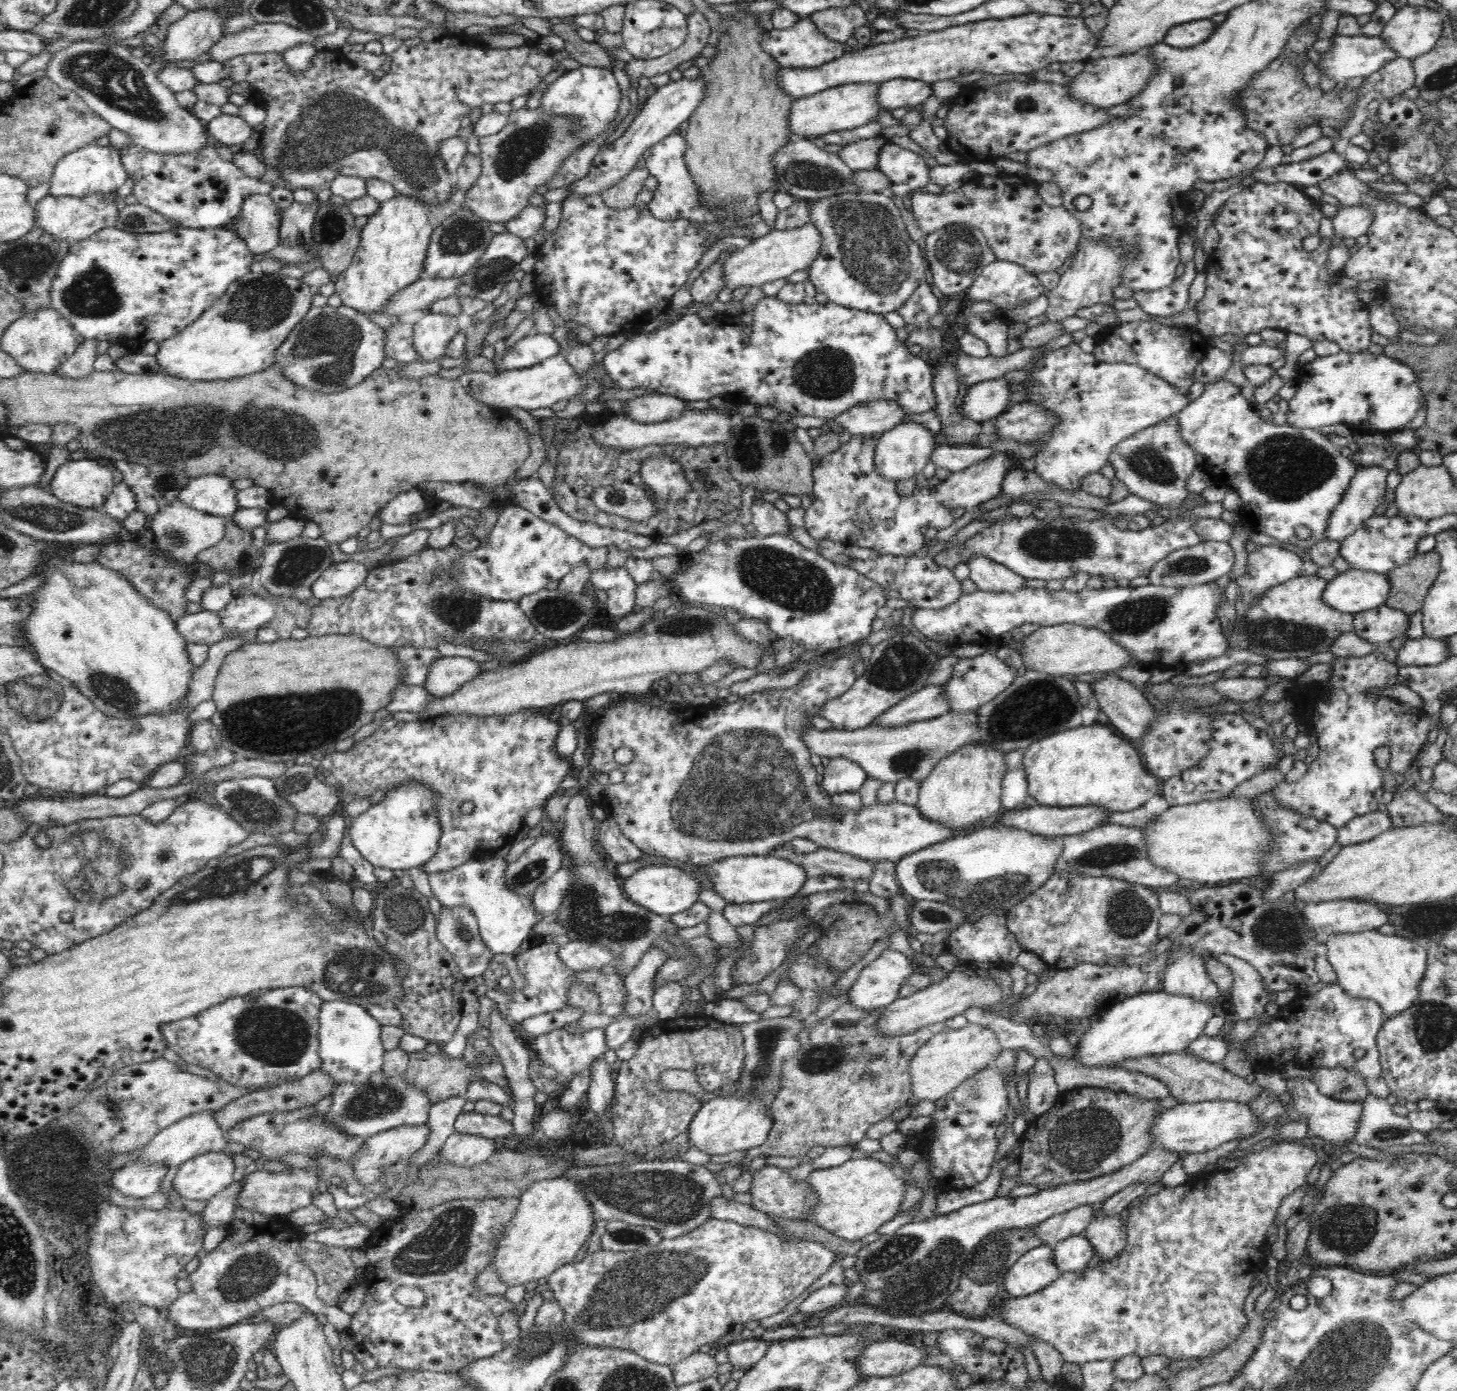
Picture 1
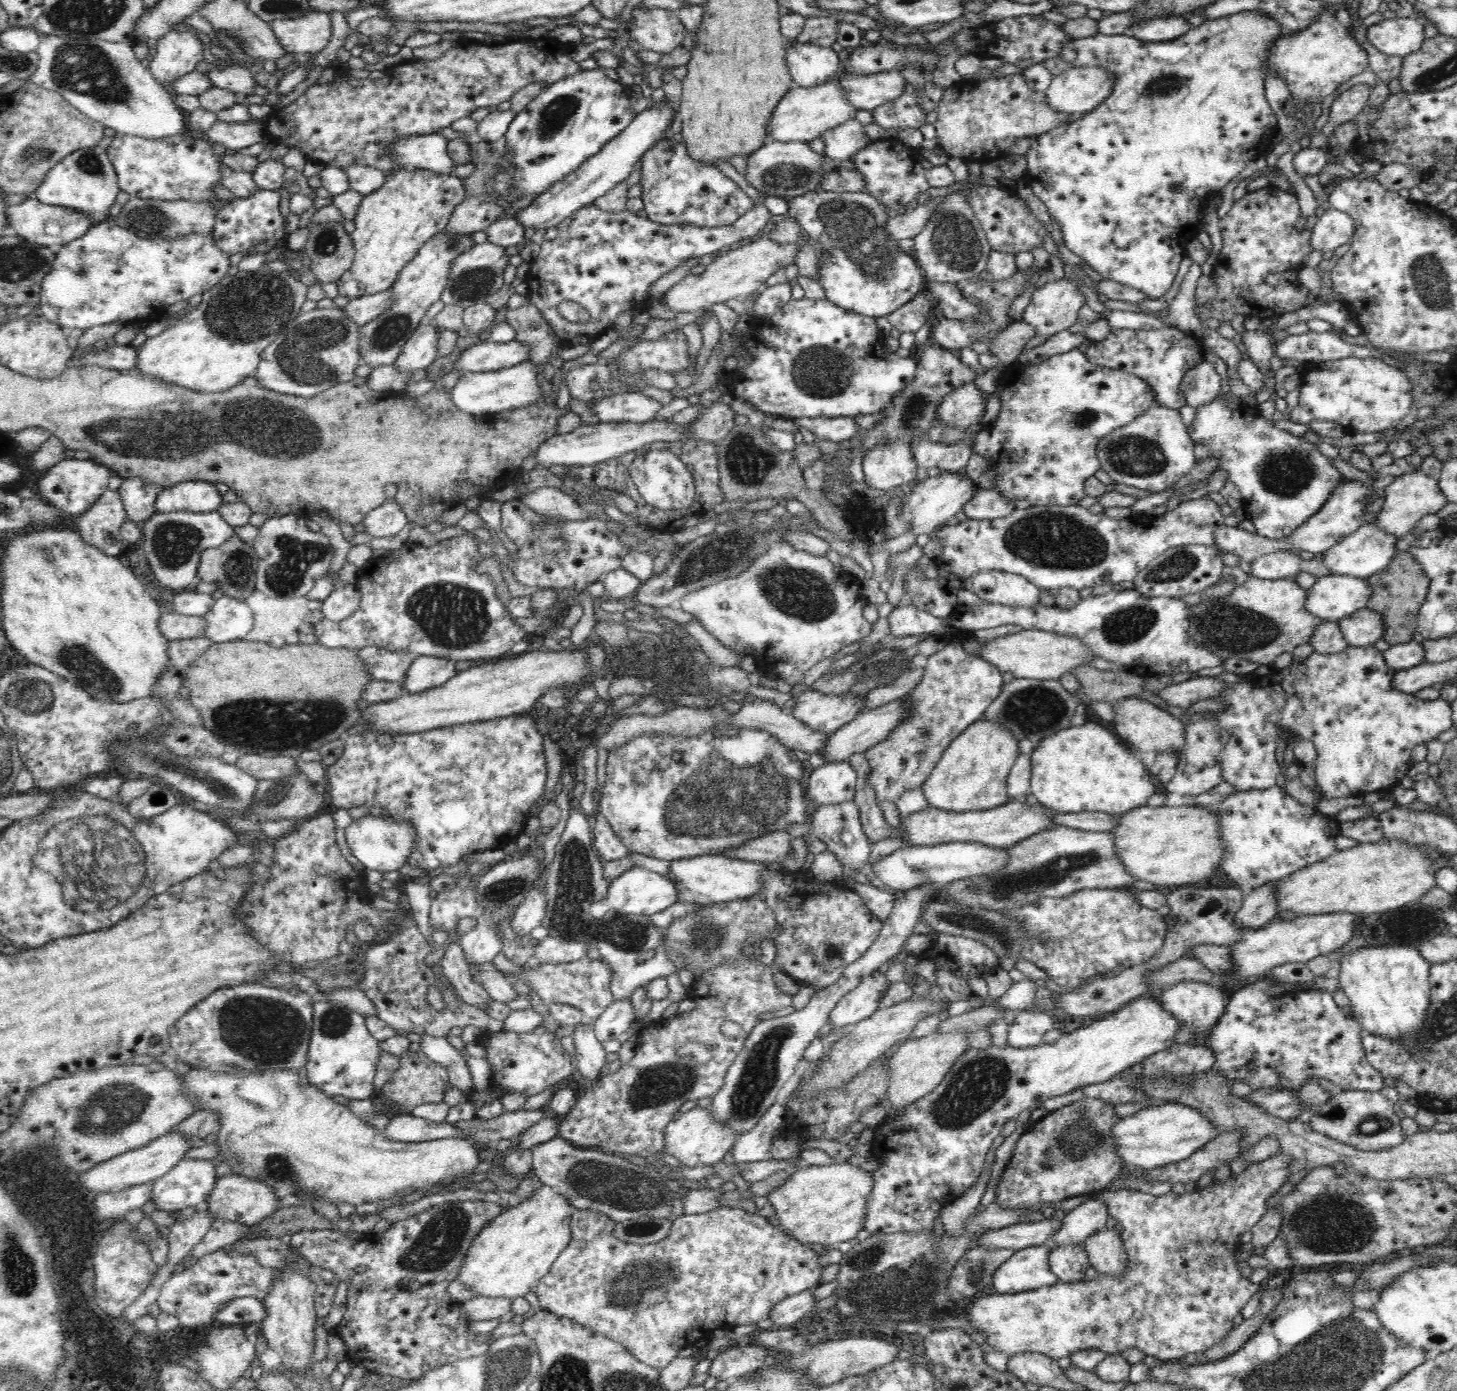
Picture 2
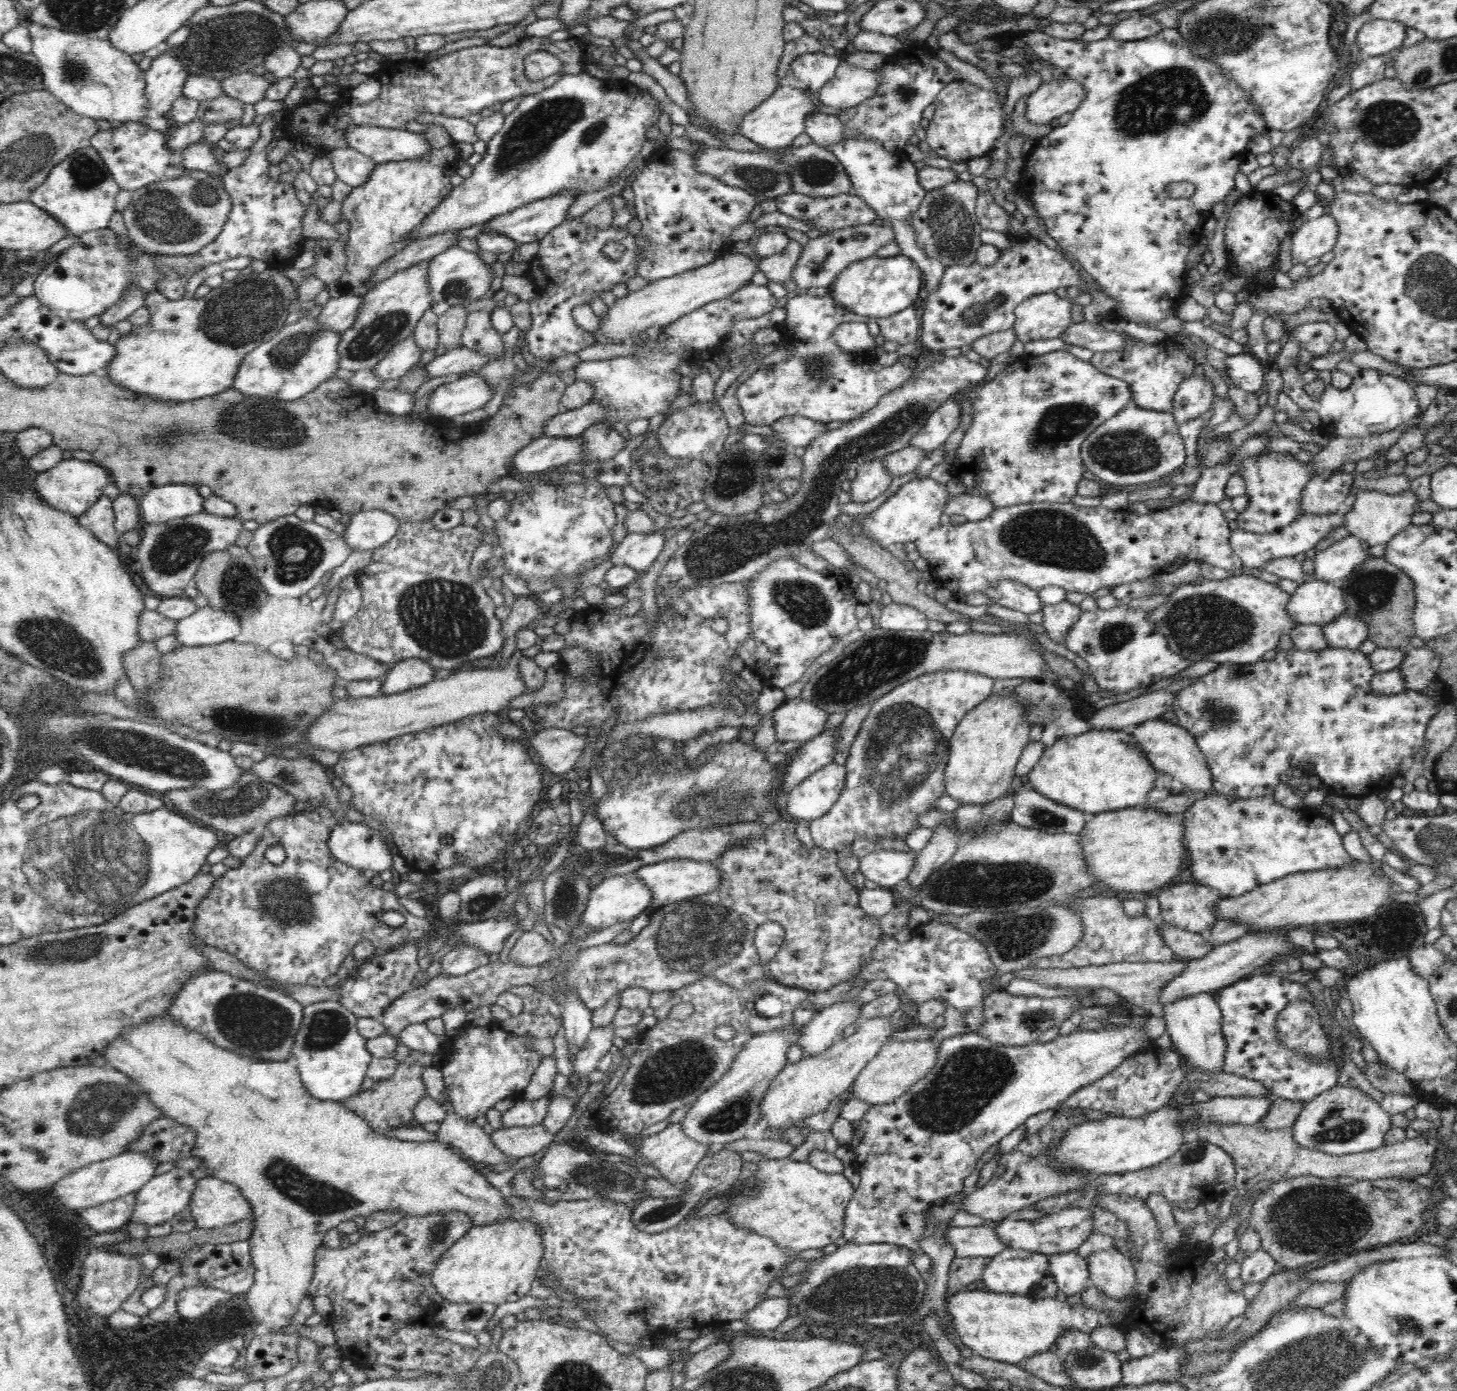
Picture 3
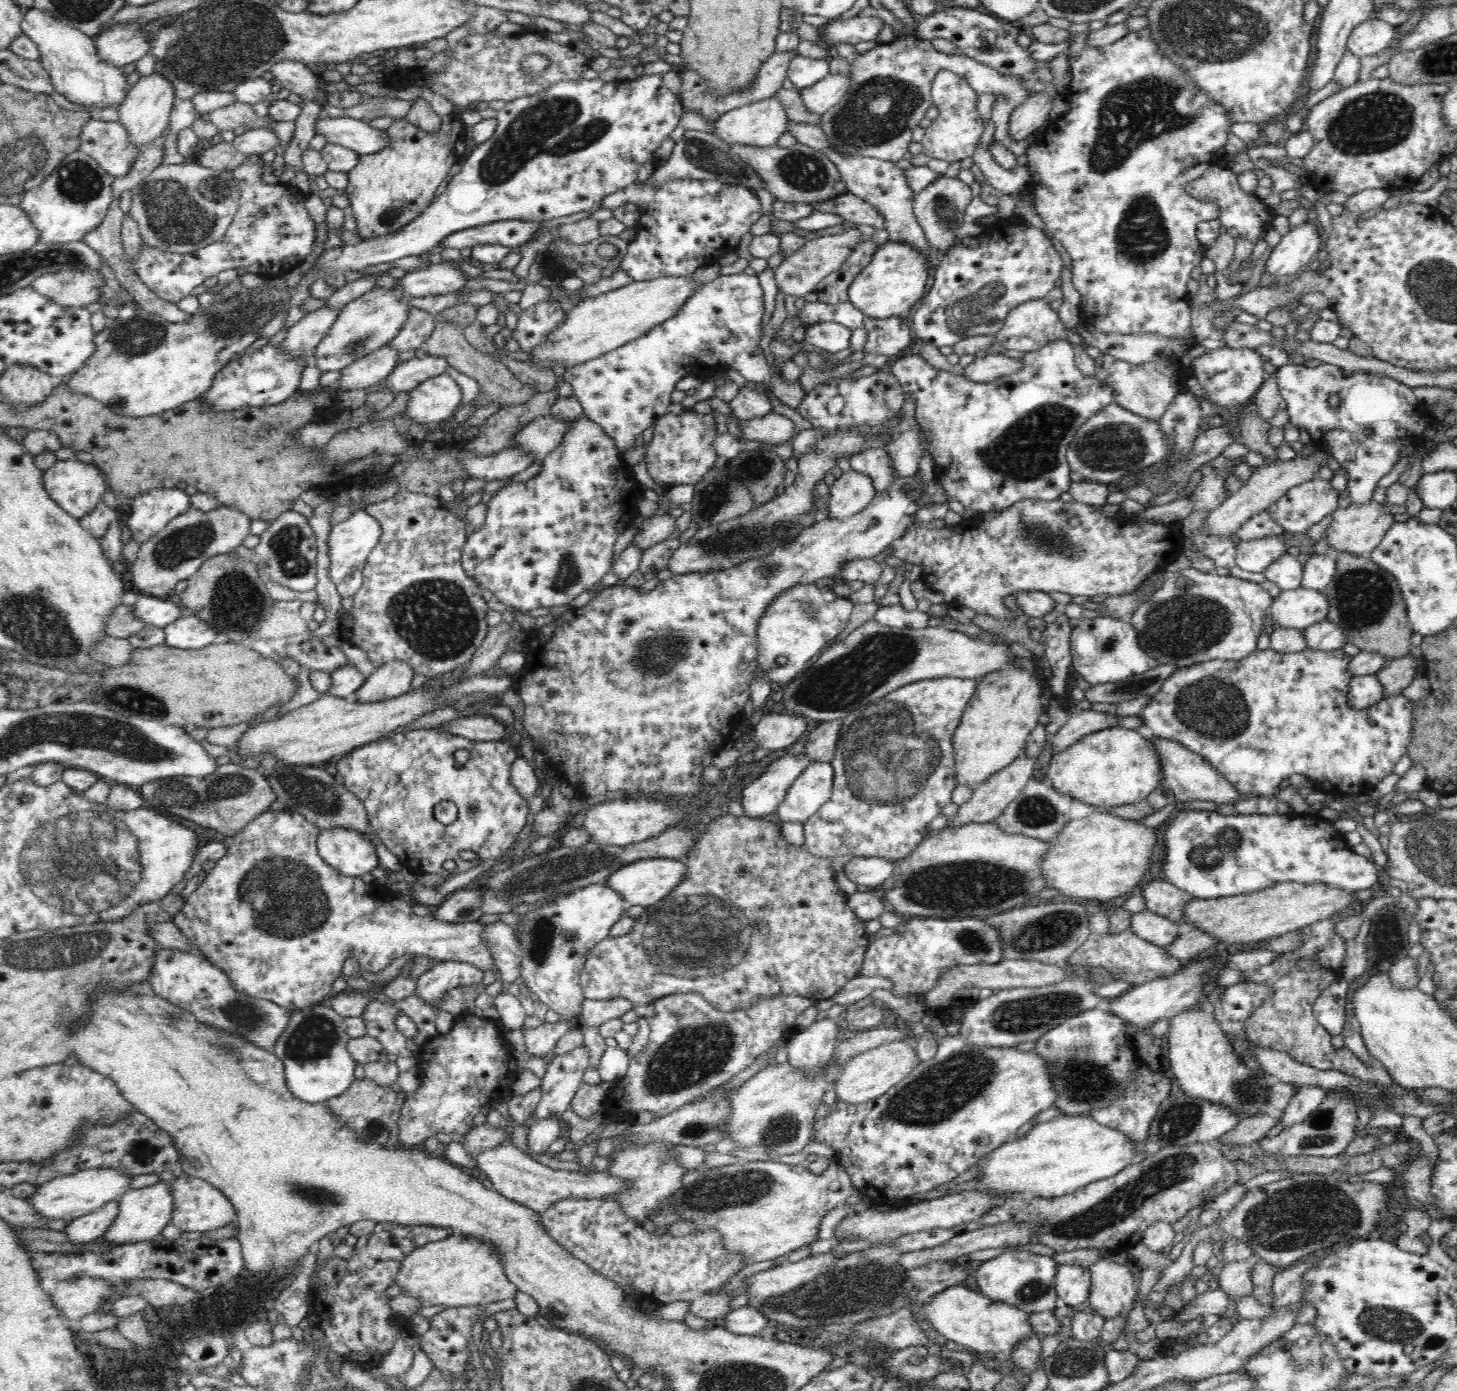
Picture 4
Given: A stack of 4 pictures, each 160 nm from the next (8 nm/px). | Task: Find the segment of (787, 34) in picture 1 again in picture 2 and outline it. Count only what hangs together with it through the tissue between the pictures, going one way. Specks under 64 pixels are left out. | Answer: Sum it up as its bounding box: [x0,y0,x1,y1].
[786,40,840,87]

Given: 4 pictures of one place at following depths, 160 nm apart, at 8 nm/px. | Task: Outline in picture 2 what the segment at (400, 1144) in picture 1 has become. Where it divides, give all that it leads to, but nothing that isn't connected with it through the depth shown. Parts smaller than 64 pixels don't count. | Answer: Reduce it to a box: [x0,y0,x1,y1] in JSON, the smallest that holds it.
[384,1114,465,1142]

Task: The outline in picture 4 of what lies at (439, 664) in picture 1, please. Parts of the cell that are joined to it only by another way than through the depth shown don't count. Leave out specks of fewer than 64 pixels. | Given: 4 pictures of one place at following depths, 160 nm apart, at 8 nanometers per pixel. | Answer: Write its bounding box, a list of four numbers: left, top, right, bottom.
[350,662,414,702]

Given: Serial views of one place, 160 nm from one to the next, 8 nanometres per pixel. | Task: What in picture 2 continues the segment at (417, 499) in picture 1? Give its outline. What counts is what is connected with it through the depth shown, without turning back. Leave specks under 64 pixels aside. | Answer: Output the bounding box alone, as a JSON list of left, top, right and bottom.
[363,498,407,538]

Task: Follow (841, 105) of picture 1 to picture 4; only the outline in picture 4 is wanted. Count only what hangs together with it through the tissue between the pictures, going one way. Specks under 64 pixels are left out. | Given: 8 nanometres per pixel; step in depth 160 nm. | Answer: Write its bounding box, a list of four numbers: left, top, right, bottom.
[714,96,790,147]

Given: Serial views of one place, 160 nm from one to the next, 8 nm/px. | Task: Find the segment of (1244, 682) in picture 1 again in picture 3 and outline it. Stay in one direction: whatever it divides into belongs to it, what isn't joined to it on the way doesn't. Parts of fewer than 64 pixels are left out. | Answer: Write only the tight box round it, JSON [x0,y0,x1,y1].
[1087,690,1175,730]

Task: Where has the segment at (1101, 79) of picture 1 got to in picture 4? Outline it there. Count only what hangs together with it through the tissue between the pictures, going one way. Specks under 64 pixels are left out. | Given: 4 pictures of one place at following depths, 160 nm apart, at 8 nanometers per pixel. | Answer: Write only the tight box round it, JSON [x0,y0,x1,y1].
[1008,91,1054,140]

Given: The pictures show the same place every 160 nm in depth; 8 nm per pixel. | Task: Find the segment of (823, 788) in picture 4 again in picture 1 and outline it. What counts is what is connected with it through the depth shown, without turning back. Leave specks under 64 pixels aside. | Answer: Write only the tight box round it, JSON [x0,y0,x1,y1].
[822,758,868,794]

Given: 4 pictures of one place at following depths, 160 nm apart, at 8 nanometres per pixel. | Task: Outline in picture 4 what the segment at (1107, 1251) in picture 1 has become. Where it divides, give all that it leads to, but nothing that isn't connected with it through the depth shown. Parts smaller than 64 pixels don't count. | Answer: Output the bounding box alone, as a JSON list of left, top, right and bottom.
[1088,1257,1137,1320]

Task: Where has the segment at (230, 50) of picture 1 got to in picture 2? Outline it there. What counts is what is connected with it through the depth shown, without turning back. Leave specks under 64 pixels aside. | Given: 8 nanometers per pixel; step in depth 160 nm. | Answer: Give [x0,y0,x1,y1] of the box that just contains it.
[271,9,332,52]

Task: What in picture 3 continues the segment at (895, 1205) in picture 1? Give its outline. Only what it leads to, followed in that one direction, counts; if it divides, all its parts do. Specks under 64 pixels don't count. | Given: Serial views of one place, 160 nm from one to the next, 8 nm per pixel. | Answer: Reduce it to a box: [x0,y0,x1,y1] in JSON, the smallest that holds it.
[724,1157,855,1252]

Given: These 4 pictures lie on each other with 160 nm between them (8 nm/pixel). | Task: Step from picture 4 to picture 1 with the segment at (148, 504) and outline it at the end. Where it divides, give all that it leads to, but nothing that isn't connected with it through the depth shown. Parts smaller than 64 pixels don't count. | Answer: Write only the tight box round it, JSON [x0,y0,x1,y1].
[177,475,240,518]

